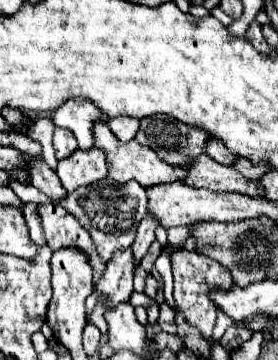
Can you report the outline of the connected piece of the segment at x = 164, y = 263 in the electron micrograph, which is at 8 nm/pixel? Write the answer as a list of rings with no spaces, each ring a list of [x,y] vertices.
[[[164,248],[162,250],[162,256],[154,264],[154,268],[160,272],[164,284],[172,282],[172,272],[170,272],[170,254],[172,254],[172,250],[176,250],[176,248]]]

